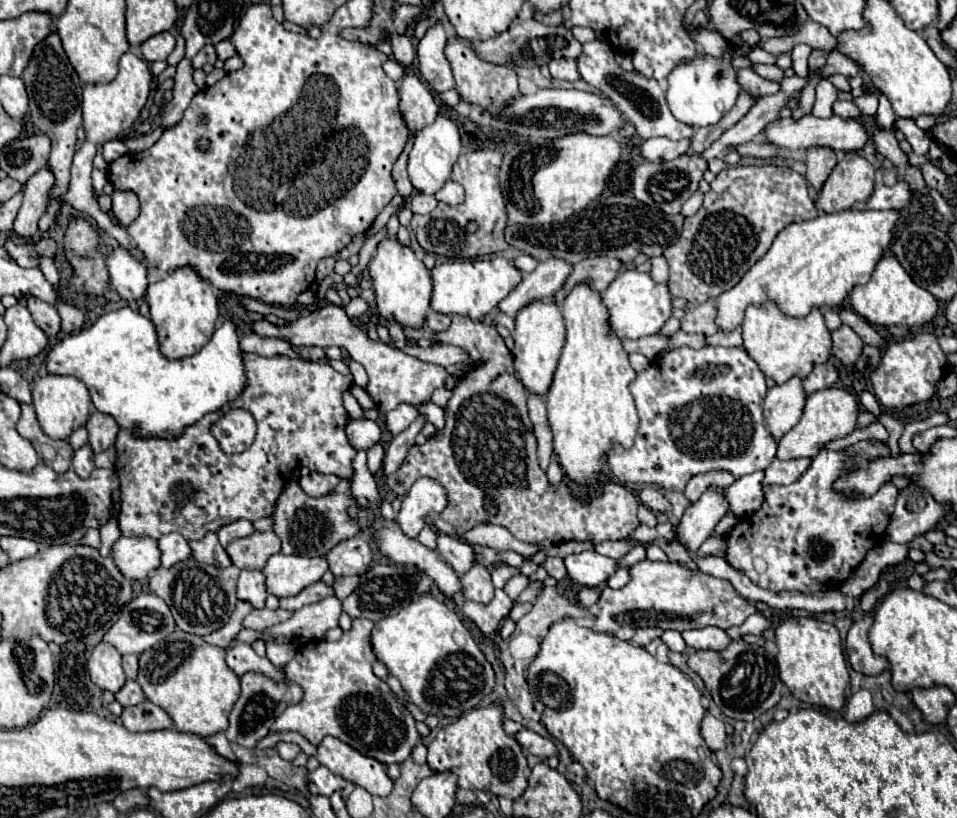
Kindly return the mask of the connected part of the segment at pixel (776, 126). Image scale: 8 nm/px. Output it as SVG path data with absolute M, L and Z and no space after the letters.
M804 115L800 121L794 121L792 117L778 119L778 121L770 123L764 133L766 133L766 139L770 143L774 143L776 147L782 147L782 149L790 149L790 151L808 149L812 145L832 147L834 151L860 151L870 141L868 127L862 119L844 119L840 115L832 115L828 119L818 119L814 115Z

